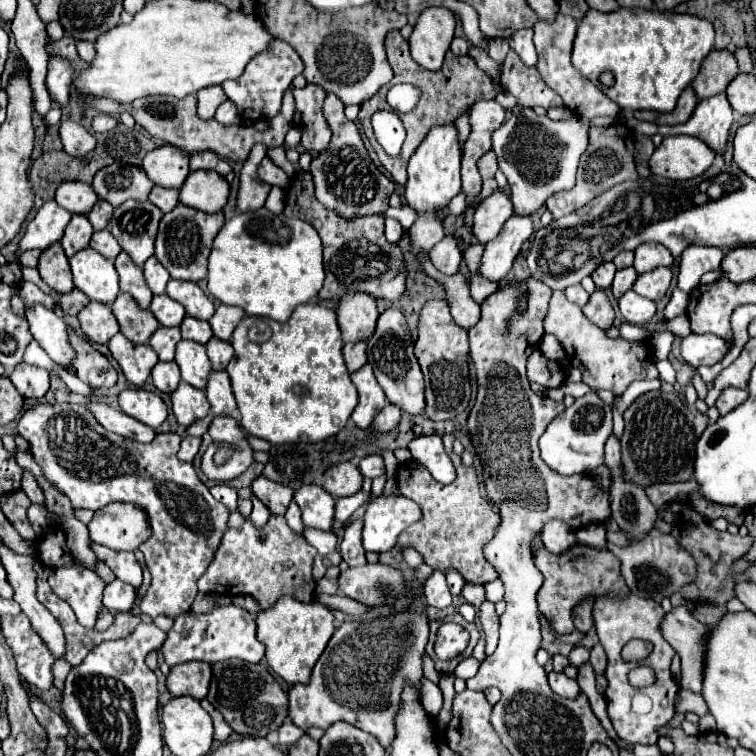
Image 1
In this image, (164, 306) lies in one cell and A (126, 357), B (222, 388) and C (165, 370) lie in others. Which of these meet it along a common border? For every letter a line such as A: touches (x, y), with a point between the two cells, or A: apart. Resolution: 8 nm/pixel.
A: apart
B: apart
C: apart

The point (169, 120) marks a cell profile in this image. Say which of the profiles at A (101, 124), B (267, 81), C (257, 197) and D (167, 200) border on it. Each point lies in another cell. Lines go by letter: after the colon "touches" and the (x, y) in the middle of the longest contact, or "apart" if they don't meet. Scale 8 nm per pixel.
A: touches (110, 113)
B: touches (274, 116)
C: touches (253, 146)
D: apart

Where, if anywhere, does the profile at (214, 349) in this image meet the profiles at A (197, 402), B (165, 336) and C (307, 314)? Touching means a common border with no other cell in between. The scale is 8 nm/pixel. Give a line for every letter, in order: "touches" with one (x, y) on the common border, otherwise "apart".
A: apart
B: apart
C: touches (233, 354)

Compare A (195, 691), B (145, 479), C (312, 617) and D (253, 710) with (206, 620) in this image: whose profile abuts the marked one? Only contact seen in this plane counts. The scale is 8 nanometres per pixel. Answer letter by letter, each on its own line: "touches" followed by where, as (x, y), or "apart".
A: touches (192, 661)
B: touches (181, 614)
C: touches (259, 639)
D: touches (238, 658)

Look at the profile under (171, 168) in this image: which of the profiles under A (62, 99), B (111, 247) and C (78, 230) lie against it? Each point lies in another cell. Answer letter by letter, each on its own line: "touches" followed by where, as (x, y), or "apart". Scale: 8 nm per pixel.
A: apart
B: apart
C: apart

